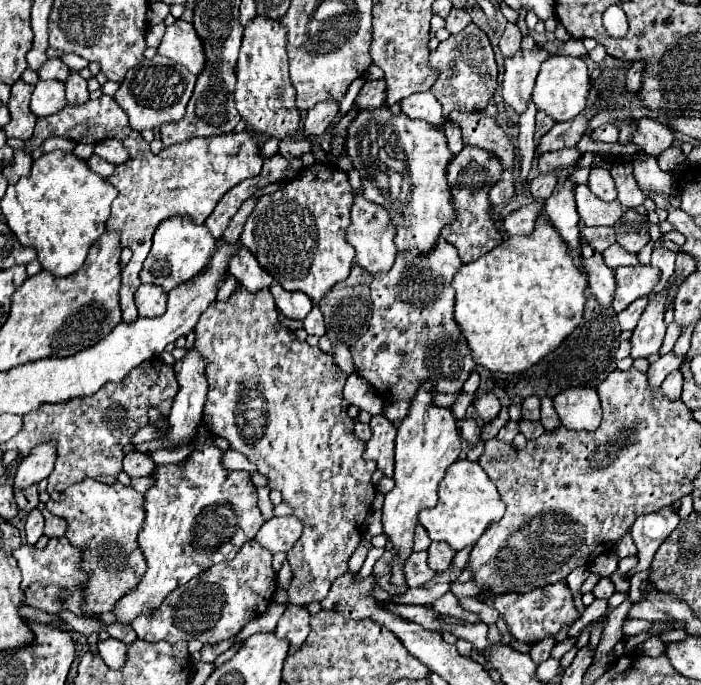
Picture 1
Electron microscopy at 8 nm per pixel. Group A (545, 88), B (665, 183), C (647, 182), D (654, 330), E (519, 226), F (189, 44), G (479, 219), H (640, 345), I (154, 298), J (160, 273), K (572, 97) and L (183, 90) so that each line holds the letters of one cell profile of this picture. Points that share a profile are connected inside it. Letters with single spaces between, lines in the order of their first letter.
A K
B C
D H
E
F
G
I
J
L

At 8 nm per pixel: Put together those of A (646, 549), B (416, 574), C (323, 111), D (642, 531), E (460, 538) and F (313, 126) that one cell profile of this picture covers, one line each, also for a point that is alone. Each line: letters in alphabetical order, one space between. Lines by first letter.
A D
B
C F
E

